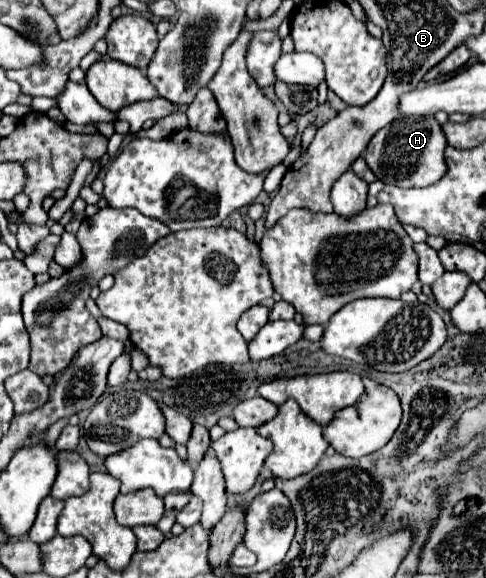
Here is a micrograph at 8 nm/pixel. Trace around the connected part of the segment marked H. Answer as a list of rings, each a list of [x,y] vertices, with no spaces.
[[[407,116],[397,118],[395,122],[379,130],[371,138],[363,158],[371,172],[377,176],[377,180],[403,188],[421,188],[431,186],[445,176],[447,172],[447,164],[443,160],[445,146],[447,146],[445,134],[433,116],[427,118]]]

